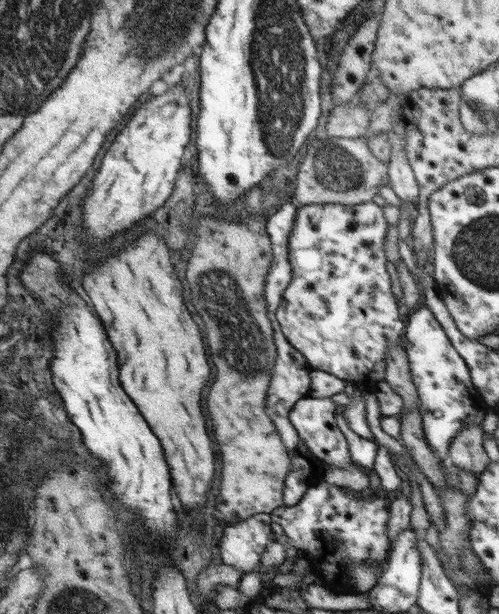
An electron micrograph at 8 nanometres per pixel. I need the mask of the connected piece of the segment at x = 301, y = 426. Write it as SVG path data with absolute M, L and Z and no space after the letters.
M305 395L302 400L299 400L289 414L289 420L292 422L297 434L305 442L306 448L319 458L323 464L335 467L348 467L355 464L351 459L348 445L344 435L340 432L335 421L335 408L337 405L331 402L330 397L311 397Z

